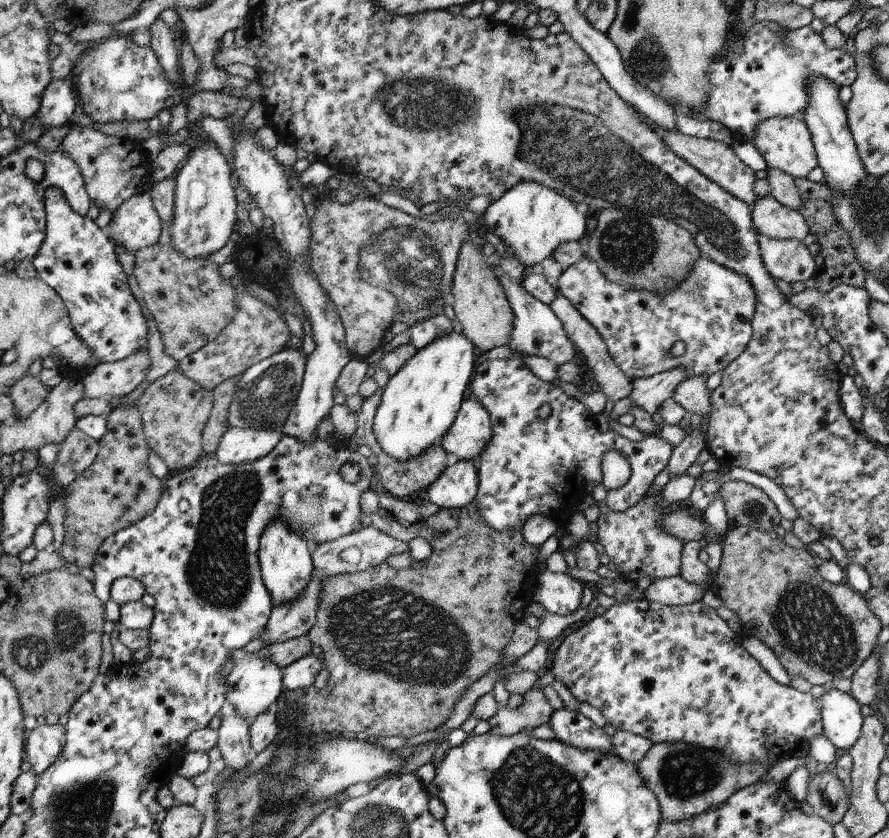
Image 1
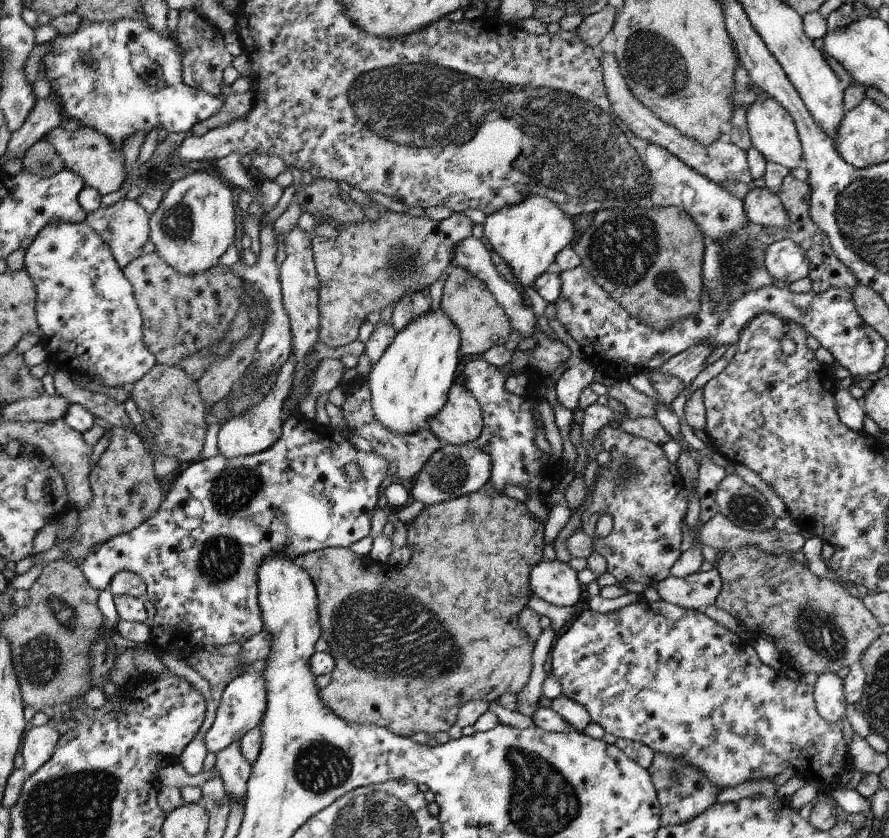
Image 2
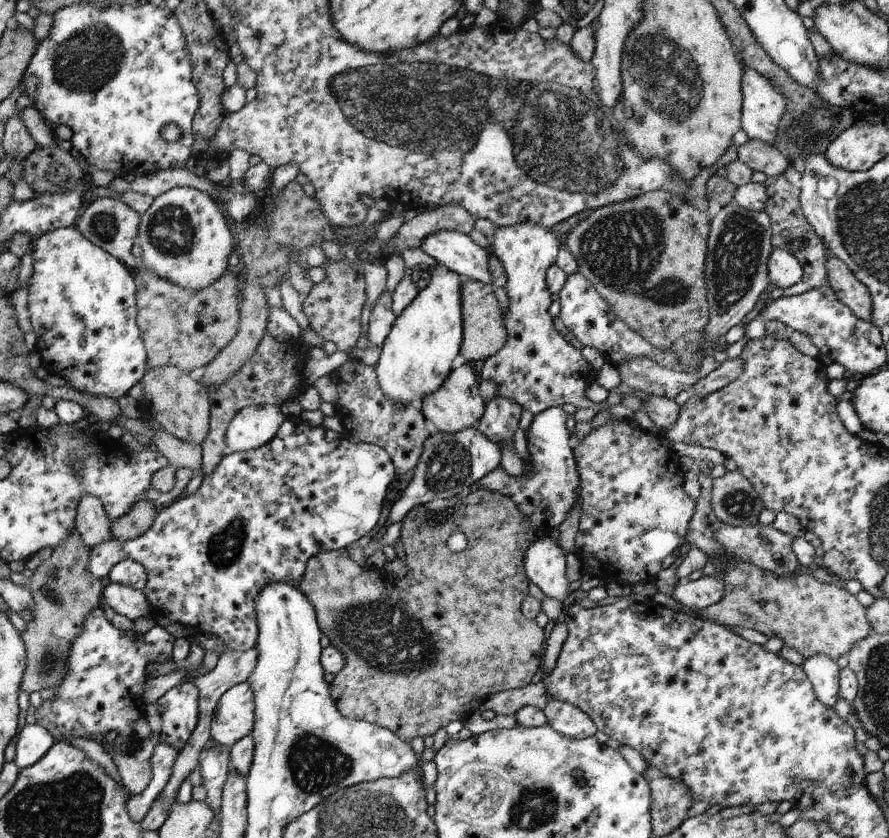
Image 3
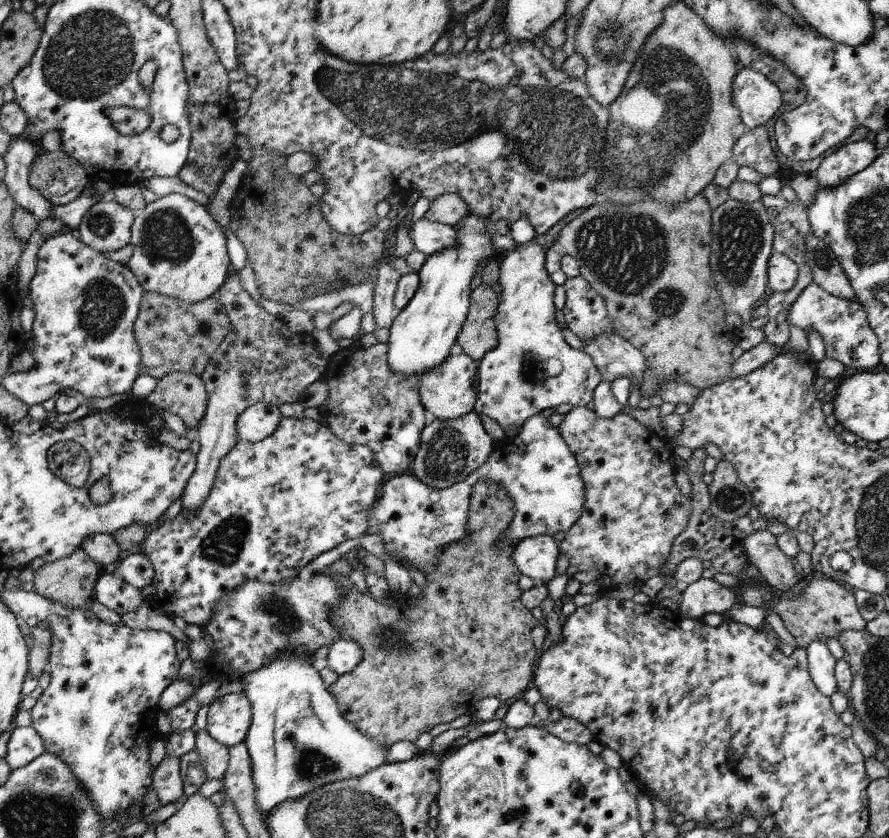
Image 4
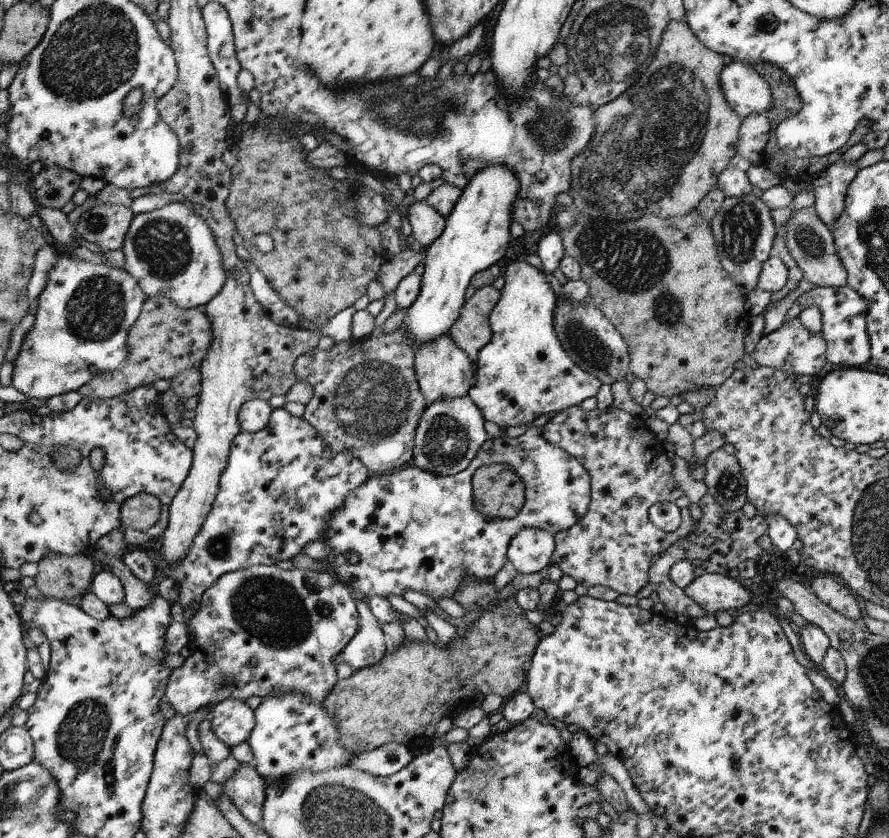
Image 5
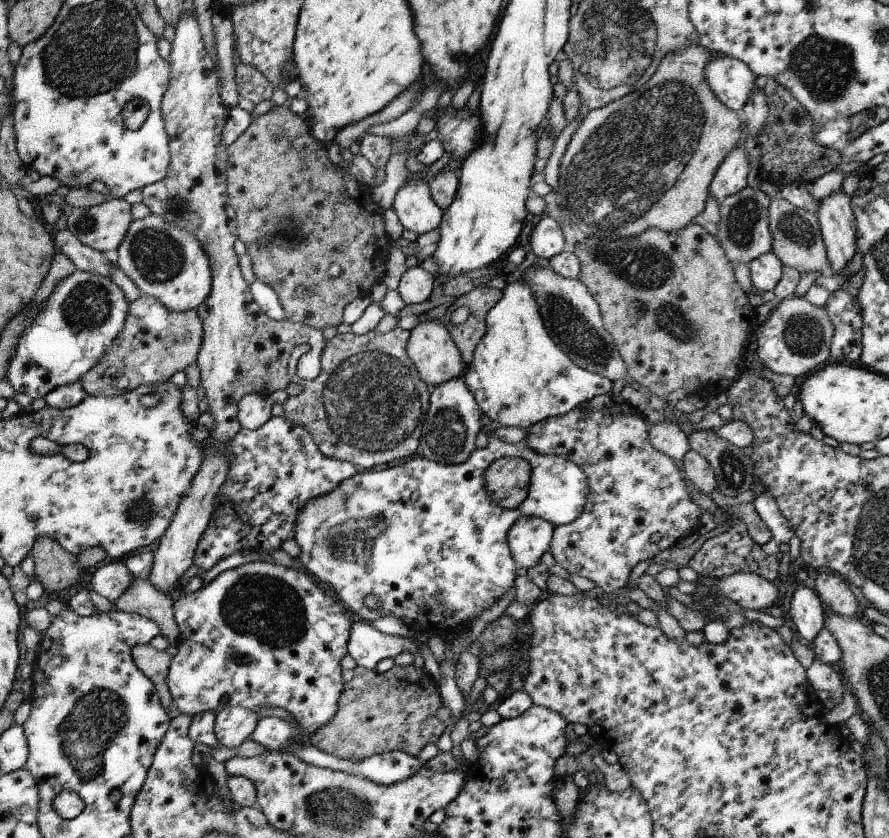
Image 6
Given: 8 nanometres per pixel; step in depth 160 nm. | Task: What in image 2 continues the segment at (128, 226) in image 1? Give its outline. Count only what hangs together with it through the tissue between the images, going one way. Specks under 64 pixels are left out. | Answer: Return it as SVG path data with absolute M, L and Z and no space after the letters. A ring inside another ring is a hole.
M124 198L118 200L112 206L99 207L96 214L94 214L94 211L92 211L92 214L88 213L85 223L94 229L103 241L106 241L111 253L115 255L116 262L121 267L126 267L142 254L142 247L150 238L150 220L151 217L147 210L144 210L144 207L140 206L137 200Z

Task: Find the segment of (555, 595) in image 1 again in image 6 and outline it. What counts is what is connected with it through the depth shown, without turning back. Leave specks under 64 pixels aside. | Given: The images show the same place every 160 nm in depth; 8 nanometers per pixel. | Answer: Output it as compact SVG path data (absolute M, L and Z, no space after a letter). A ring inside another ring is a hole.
M520 517L510 530L512 558L518 567L530 568L540 562L544 552L551 548L551 522L538 517Z

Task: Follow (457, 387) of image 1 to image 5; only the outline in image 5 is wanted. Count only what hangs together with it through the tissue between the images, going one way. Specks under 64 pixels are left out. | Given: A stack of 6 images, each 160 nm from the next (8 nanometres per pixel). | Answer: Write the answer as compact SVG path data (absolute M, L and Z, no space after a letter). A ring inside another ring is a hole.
M486 165L463 188L458 204L446 218L443 233L426 248L422 290L402 323L407 341L414 350L437 336L449 334L465 305L464 293L470 278L476 272L494 266L506 254L512 210L515 210L520 188L519 178L506 165Z

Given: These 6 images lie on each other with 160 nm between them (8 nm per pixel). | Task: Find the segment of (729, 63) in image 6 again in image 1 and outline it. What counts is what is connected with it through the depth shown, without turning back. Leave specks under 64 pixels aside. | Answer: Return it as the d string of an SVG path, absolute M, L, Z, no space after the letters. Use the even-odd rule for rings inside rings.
M793 115L789 117L770 117L755 128L754 146L766 159L769 169L780 169L793 178L806 178L811 170L819 166L810 131L803 120Z

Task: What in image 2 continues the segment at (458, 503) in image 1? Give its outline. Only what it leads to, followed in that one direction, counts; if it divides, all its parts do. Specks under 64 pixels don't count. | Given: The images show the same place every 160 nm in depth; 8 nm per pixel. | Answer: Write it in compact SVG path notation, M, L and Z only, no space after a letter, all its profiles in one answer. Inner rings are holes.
M475 441L461 445L444 443L420 470L410 489L410 494L423 505L433 505L476 492L492 478L493 458Z

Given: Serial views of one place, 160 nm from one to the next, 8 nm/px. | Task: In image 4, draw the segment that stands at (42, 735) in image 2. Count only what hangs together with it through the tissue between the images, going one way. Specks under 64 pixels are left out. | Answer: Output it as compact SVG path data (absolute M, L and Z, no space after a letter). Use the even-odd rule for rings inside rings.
M31 726L16 727L11 732L4 760L12 770L16 770L45 751L43 738Z

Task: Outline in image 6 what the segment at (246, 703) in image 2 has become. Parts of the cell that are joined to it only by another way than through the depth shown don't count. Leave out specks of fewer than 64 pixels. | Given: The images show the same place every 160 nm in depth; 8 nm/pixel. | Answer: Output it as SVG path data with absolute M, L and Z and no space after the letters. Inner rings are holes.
M236 707L222 709L215 715L215 735L218 744L226 748L238 748L242 742L250 739L258 726L260 717L255 711Z

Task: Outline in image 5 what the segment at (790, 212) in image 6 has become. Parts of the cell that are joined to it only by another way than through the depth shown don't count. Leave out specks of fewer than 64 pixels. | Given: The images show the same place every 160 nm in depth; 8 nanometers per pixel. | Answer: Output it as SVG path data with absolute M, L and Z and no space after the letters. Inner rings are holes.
M814 205L791 212L785 226L785 245L806 281L816 287L840 288L847 285L847 270L837 253L831 230L820 220Z

